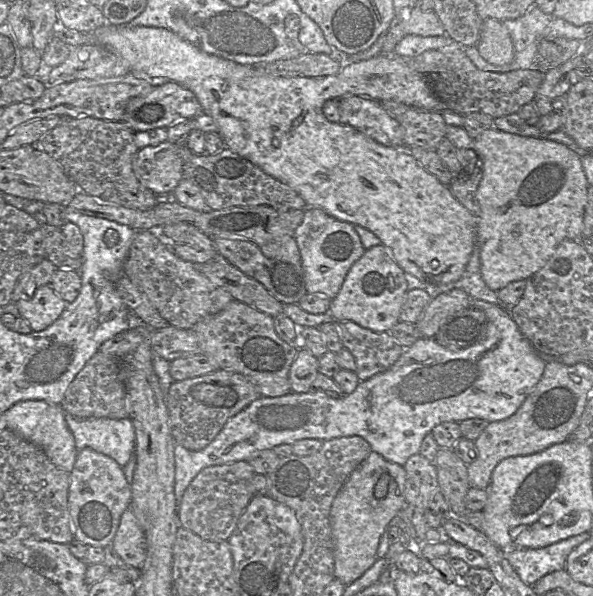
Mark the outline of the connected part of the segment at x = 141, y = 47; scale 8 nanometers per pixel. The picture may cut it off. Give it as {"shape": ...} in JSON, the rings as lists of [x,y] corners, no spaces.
{"shape":[[[106,23],[94,32],[96,45],[115,51],[127,60],[130,73],[153,81],[173,81],[192,91],[203,113],[213,118],[227,148],[288,185],[303,198],[307,207],[321,208],[339,221],[358,224],[374,233],[381,244],[392,250],[395,261],[405,273],[433,286],[452,285],[462,277],[476,245],[477,218],[454,197],[449,186],[442,184],[411,156],[408,148],[379,144],[350,125],[328,121],[322,112],[328,100],[361,96],[442,113],[447,109],[446,105],[433,93],[425,77],[413,69],[412,58],[378,54],[350,63],[335,75],[287,78],[264,74],[251,65],[210,55],[166,28]]]}

